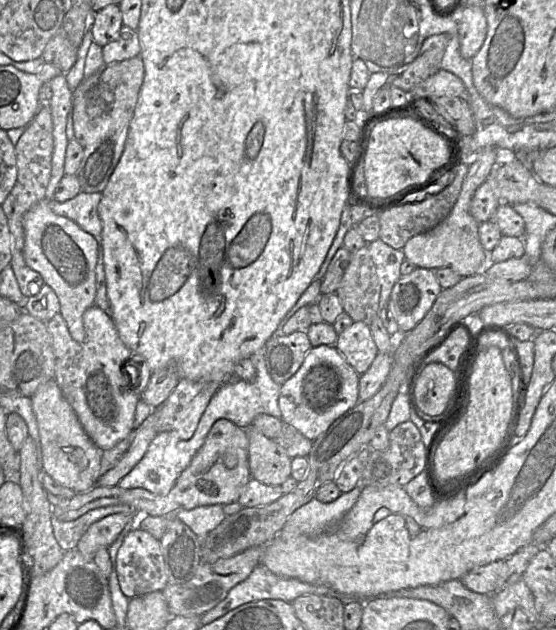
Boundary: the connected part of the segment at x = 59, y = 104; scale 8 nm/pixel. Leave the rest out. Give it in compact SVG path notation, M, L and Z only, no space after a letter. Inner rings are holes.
M65 74L57 75L47 82L53 91L53 96L49 101L49 108L53 122L54 149L46 199L53 200L56 187L65 175L64 163L69 141L66 134L66 125L72 111L73 92L69 89Z

